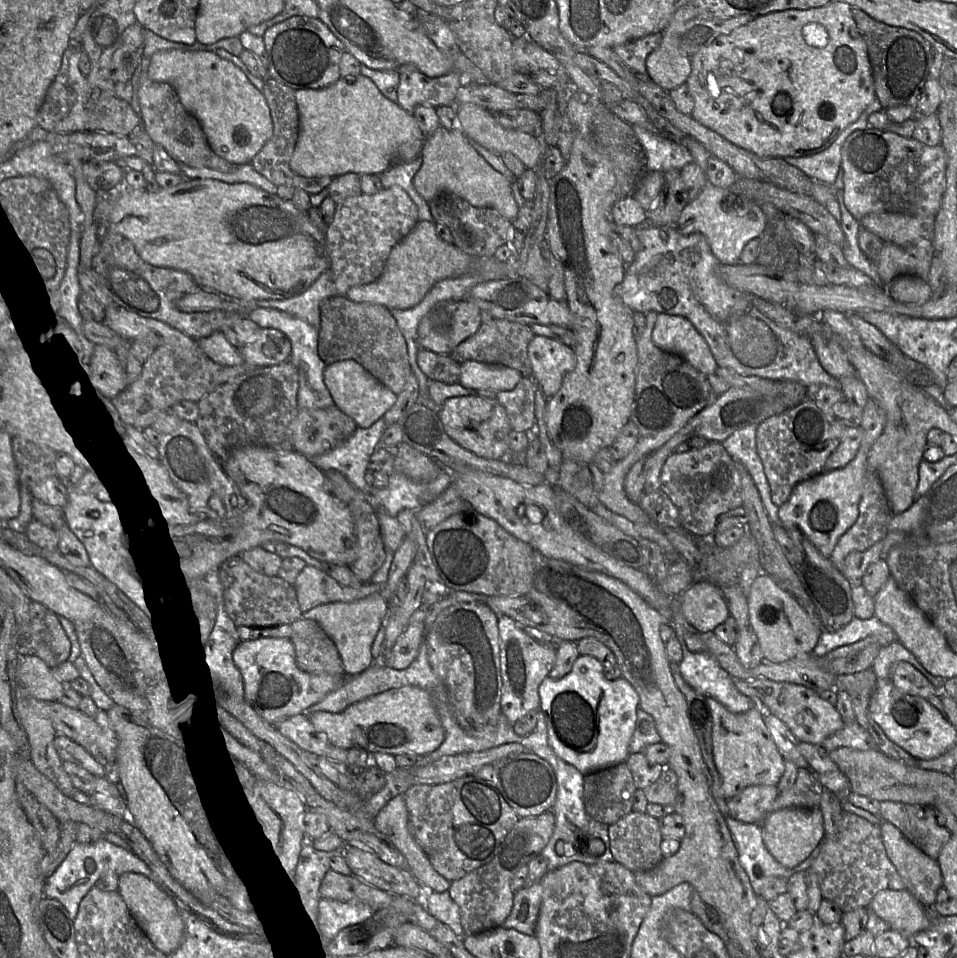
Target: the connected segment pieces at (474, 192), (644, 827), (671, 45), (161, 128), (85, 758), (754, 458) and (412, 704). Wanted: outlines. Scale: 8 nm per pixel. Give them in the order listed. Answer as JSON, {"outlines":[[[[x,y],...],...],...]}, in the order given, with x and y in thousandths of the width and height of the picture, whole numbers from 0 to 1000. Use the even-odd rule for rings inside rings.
{"outlines":[[[[460,132],[445,144],[440,159],[441,172],[433,184],[434,198],[448,212],[463,201],[472,203],[498,217],[514,217],[536,231],[542,214],[538,210],[534,190],[517,177],[491,150],[483,136]]],[[[659,847],[635,862],[635,872],[641,898],[661,911],[677,909],[693,897],[690,884],[693,875],[689,864],[689,857],[675,848]]],[[[722,2],[711,7],[693,31],[692,44],[675,62],[675,71],[680,85],[700,95],[715,88],[722,74],[721,59],[710,49],[713,27],[727,18]]],[[[148,73],[144,104],[150,136],[157,145],[170,153],[183,168],[202,175],[219,175],[233,181],[241,180],[250,173],[237,169],[222,158],[209,128],[192,113],[178,88],[162,86]]],[[[59,765],[56,780],[68,795],[76,795],[92,804],[97,809],[110,811],[109,795],[100,792],[86,778],[74,772],[68,767]]],[[[784,443],[768,449],[753,463],[763,474],[767,482],[778,486],[791,508],[798,530],[807,548],[815,547],[813,529],[806,521],[806,511],[798,493],[797,483],[790,468],[791,443]]],[[[432,715],[392,724],[354,744],[328,742],[320,746],[333,765],[361,784],[379,782],[386,787],[411,789],[433,786],[439,790],[456,783],[465,771],[464,760],[449,725]]]]}

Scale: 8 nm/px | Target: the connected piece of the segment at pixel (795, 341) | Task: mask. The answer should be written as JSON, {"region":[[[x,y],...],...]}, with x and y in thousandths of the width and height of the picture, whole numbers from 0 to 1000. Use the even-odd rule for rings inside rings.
{"region":[[[682,236],[666,240],[670,260],[655,277],[650,294],[642,306],[662,326],[684,325],[717,332],[739,357],[750,382],[769,386],[776,391],[788,391],[808,397],[835,399],[845,405],[845,414],[853,403],[877,404],[878,399],[858,381],[846,353],[820,343],[796,328],[786,316],[786,308],[760,297],[748,286],[752,277],[732,243],[712,245],[703,236]]]}

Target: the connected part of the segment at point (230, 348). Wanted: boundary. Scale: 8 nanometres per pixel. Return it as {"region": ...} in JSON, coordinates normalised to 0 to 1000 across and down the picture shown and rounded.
{"region":[[[231,346],[205,355],[211,367],[222,377],[233,382],[249,382],[256,379],[249,363],[245,362]]]}

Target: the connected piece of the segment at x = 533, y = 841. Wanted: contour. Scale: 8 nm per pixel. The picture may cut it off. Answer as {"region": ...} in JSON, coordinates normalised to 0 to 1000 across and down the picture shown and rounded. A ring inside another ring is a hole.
{"region":[[[577,846],[561,852],[542,854],[510,902],[471,921],[469,933],[480,947],[482,965],[487,977],[525,967],[536,947],[537,932],[533,925],[538,912],[544,905],[564,892],[574,879],[579,863],[580,852]]]}

